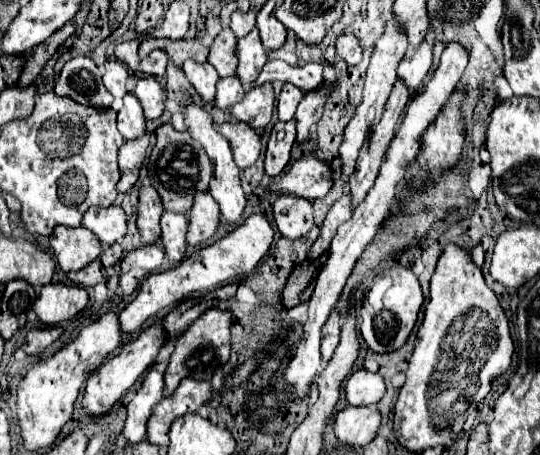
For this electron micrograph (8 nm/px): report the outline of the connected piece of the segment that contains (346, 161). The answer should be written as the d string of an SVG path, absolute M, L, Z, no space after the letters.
M387 24L385 28L385 34L377 40L375 44L375 52L371 56L371 64L367 68L367 78L365 78L365 90L363 90L363 100L361 104L357 106L357 112L355 116L349 120L349 124L345 126L345 132L343 132L343 142L339 146L339 154L341 154L341 180L343 184L349 184L349 176L353 176L353 168L355 168L355 160L357 160L357 154L361 150L361 144L365 142L365 136L369 136L369 128L373 124L377 124L377 120L381 120L381 112L385 108L385 100L389 98L389 92L393 90L393 84L397 82L397 64L401 62L401 56L405 56L407 52L407 40L405 40L405 34L391 24Z

